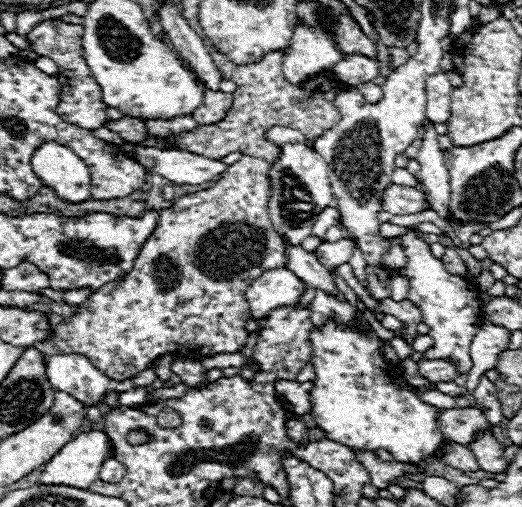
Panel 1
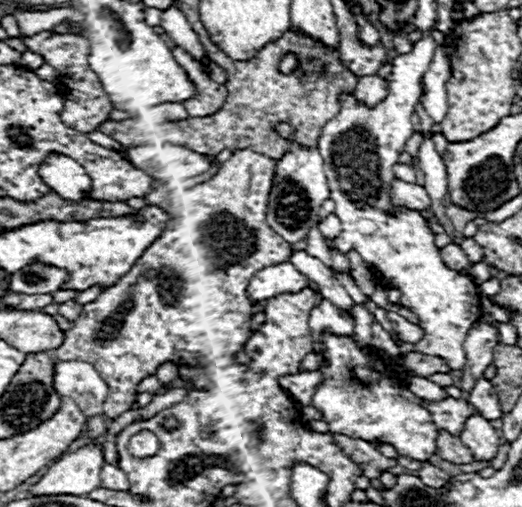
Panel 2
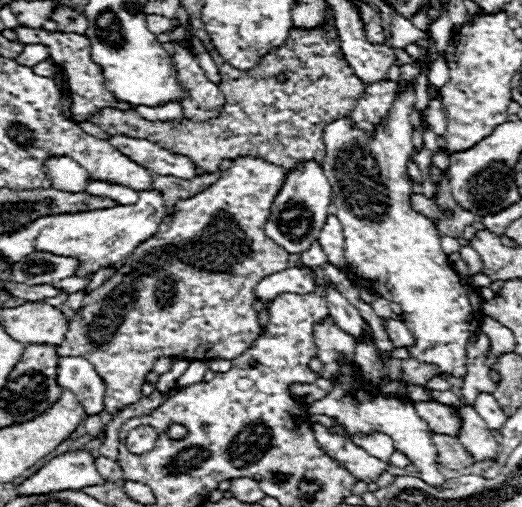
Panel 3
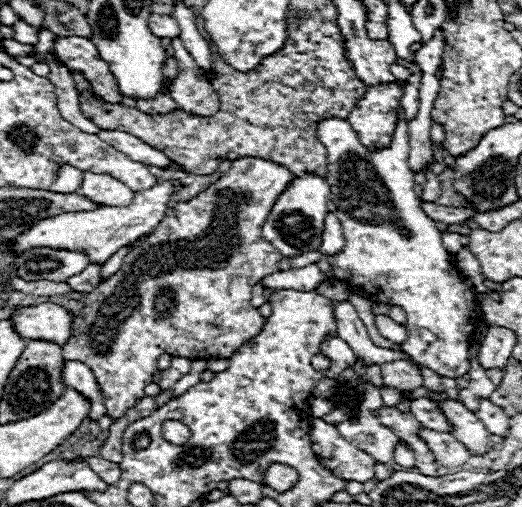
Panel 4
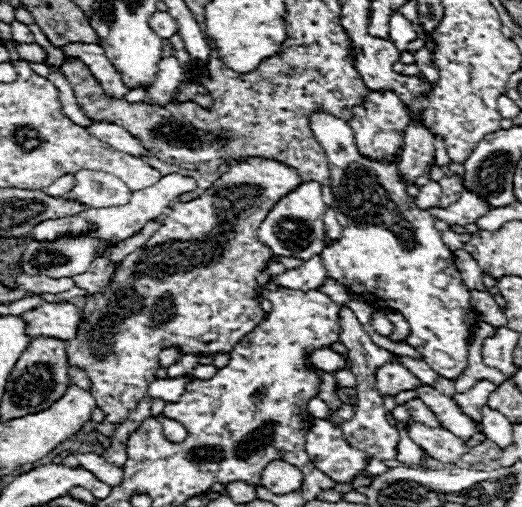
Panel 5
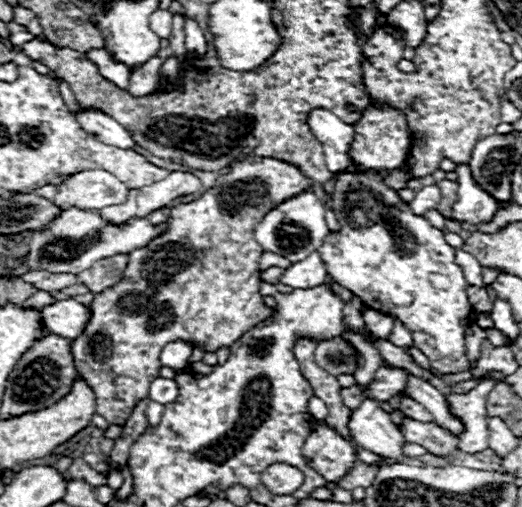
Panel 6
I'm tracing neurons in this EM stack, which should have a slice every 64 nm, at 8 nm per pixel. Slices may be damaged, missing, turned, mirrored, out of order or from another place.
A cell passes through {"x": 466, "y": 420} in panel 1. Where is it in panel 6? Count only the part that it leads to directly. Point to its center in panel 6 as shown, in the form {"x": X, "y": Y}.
{"x": 413, "y": 410}

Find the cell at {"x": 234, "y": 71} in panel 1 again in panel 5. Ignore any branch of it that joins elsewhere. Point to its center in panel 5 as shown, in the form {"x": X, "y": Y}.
{"x": 266, "y": 113}

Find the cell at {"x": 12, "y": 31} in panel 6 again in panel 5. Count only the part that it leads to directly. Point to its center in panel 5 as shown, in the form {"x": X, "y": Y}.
{"x": 22, "y": 34}

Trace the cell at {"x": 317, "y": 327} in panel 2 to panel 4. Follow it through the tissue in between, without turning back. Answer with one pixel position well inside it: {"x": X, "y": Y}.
{"x": 335, "y": 348}

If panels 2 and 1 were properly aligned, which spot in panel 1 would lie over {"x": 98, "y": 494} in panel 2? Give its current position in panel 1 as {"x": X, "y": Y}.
{"x": 96, "y": 488}

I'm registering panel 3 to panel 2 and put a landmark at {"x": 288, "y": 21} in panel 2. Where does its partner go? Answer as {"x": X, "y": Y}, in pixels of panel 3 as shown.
{"x": 290, "y": 27}

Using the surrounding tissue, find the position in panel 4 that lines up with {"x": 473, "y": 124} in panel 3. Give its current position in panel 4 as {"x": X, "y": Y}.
{"x": 473, "y": 124}

